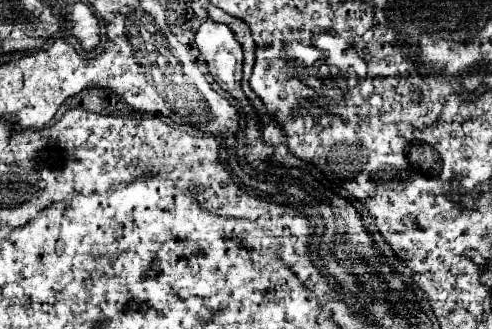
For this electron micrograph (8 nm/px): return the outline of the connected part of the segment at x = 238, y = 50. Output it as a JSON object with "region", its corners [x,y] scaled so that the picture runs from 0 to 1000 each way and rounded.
{"region":[[[419,61],[398,97],[398,140],[411,176],[492,176],[492,140],[459,73]]]}

